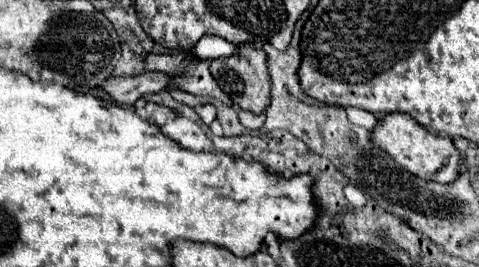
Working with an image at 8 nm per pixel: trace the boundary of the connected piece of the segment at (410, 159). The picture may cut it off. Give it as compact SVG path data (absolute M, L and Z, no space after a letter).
M392 112L392 114L380 118L378 126L372 130L370 136L372 136L370 142L376 148L380 148L388 156L392 156L396 160L396 164L400 164L412 176L418 176L422 180L434 180L434 182L440 182L440 184L448 184L448 182L456 180L456 176L458 176L460 156L458 156L458 152L452 144L452 138L430 134L426 128L422 128L408 114Z

